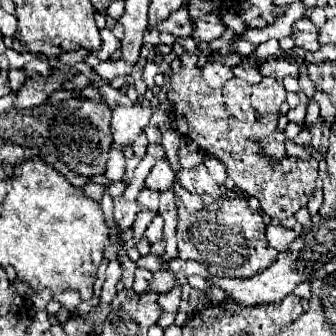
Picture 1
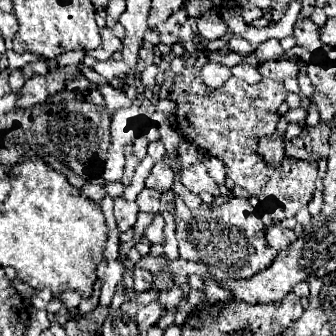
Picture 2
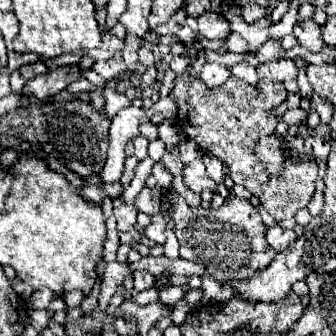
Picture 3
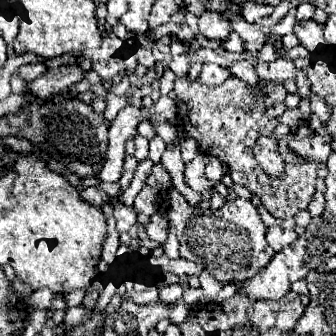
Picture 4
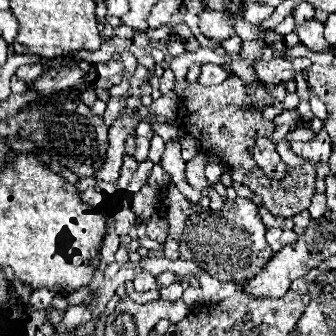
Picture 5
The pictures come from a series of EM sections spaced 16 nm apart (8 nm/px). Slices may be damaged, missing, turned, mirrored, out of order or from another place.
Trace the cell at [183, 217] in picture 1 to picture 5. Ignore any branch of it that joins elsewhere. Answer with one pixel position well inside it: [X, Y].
[230, 244]

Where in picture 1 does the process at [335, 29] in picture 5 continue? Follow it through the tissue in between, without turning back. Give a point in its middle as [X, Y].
[334, 30]

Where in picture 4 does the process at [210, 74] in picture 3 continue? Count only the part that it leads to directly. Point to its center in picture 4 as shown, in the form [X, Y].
[212, 75]

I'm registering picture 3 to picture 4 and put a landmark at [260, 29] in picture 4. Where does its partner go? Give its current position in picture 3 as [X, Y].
[260, 29]

